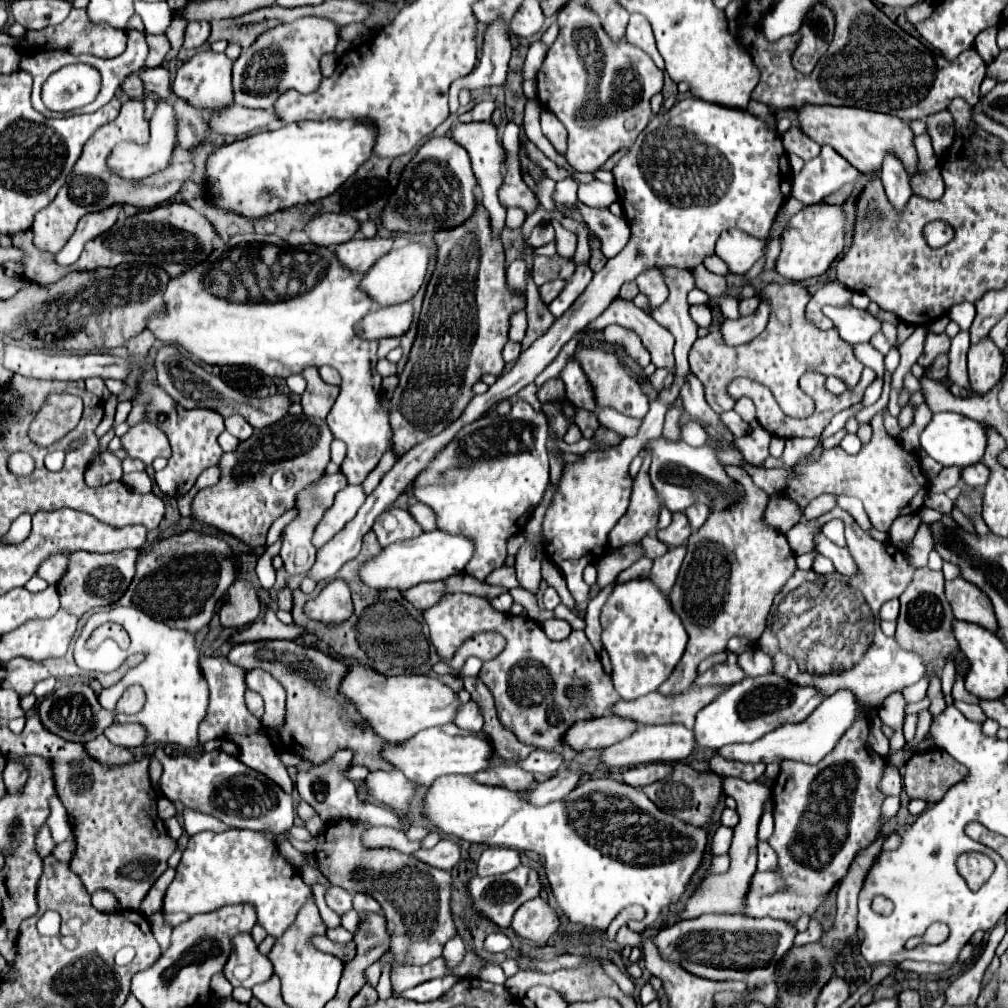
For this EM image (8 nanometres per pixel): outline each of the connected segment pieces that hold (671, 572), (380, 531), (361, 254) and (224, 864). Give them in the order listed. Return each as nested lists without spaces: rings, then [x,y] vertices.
[[[681,544],[677,548],[671,548],[665,556],[657,558],[653,562],[653,568],[651,568],[651,574],[649,578],[663,590],[663,592],[671,592],[673,584],[675,584],[675,578],[677,578],[677,572],[681,568],[681,562],[685,558],[685,552],[687,552],[687,546]]]
[[[387,508],[377,516],[373,524],[373,532],[379,538],[381,546],[389,546],[399,540],[409,540],[419,536],[423,530],[421,526],[411,518],[408,510],[399,508]]]
[[[351,238],[349,242],[343,242],[333,248],[337,254],[337,260],[343,268],[351,272],[367,272],[385,252],[389,252],[393,246],[391,238]]]
[[[227,830],[219,834],[201,832],[189,838],[189,844],[177,866],[177,874],[163,896],[161,912],[165,924],[175,928],[195,914],[213,912],[225,904],[251,902],[257,908],[257,922],[267,930],[267,934],[279,938],[293,924],[301,904],[305,904],[309,896],[311,896],[311,888],[303,884],[301,872],[297,868],[291,868],[291,864],[287,864],[287,860],[275,848],[275,844],[269,844],[269,840],[265,840],[259,832],[251,832],[251,830]]]

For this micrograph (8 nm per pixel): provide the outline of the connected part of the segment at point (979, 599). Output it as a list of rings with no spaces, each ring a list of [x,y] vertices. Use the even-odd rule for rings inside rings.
[[[959,576],[951,582],[945,582],[945,594],[953,608],[953,616],[957,620],[981,624],[989,632],[999,630],[993,604],[989,604],[989,598],[985,596],[985,592],[981,592],[975,584]]]

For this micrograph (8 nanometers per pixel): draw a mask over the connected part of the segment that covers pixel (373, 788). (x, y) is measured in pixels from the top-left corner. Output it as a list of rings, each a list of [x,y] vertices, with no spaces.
[[[373,770],[363,780],[367,788],[367,796],[373,802],[387,802],[393,810],[397,810],[401,816],[407,816],[407,802],[413,796],[415,786],[401,776],[397,770]]]

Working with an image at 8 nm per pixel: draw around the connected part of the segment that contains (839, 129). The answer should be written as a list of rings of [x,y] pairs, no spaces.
[[[803,104],[795,108],[795,114],[797,114],[801,130],[811,140],[815,140],[821,146],[829,144],[851,166],[855,166],[863,174],[873,176],[873,172],[879,172],[883,164],[883,156],[889,150],[899,154],[899,158],[909,168],[911,176],[915,176],[917,172],[919,162],[917,162],[917,152],[913,146],[913,132],[905,122],[897,120],[895,116],[885,116],[881,112],[869,112],[863,108],[837,108],[837,106],[811,106],[811,104]]]

